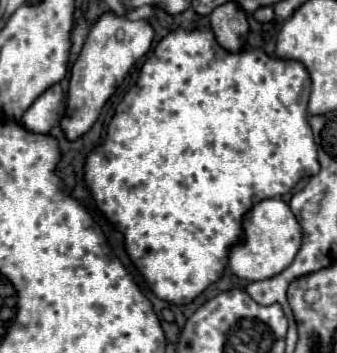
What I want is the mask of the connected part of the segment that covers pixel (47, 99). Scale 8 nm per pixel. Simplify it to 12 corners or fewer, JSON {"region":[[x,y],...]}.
{"region":[[62,87],[46,89],[22,115],[26,129],[48,133],[60,119]]}

